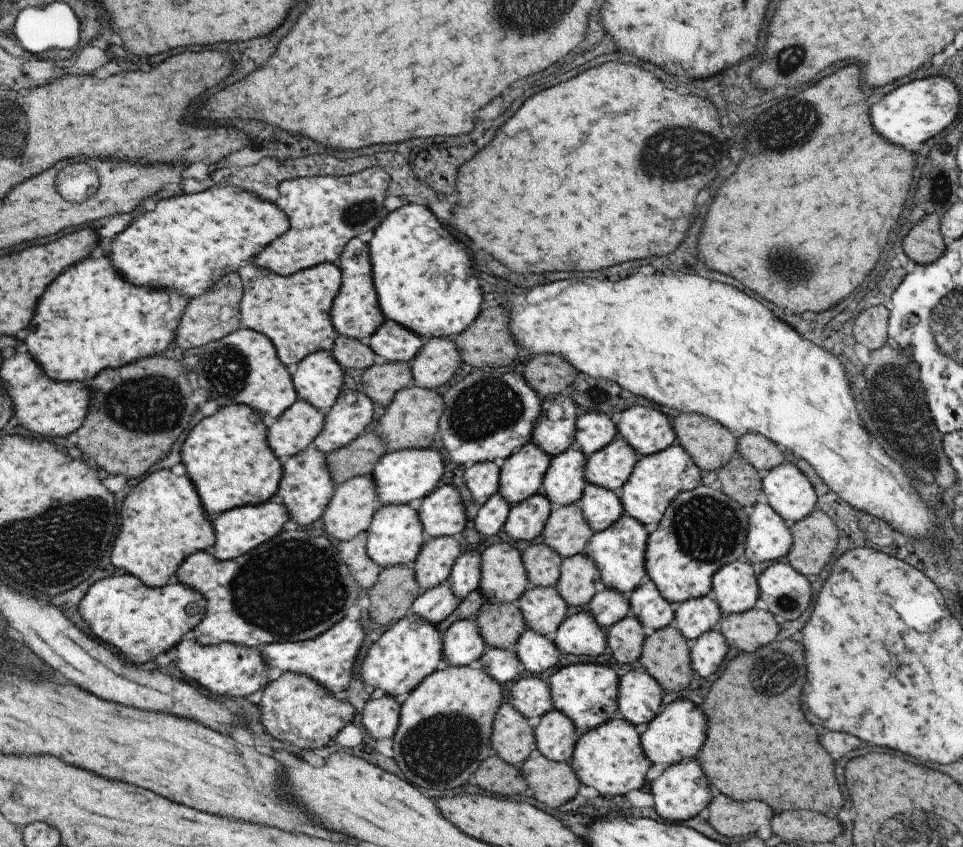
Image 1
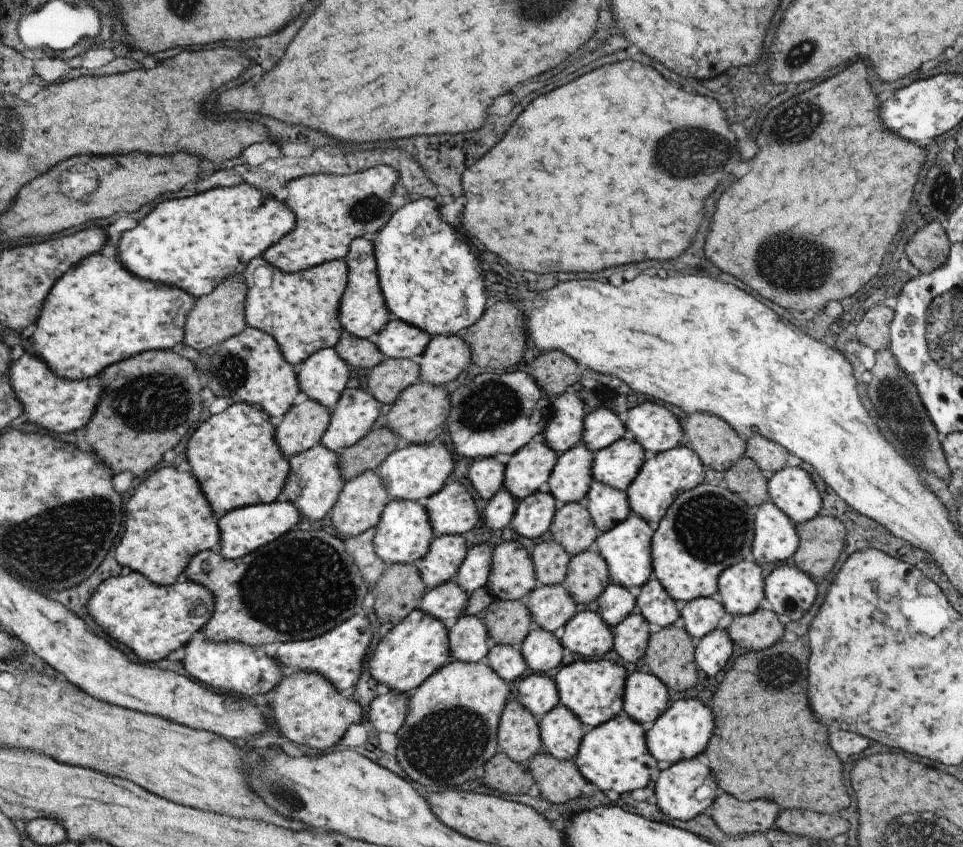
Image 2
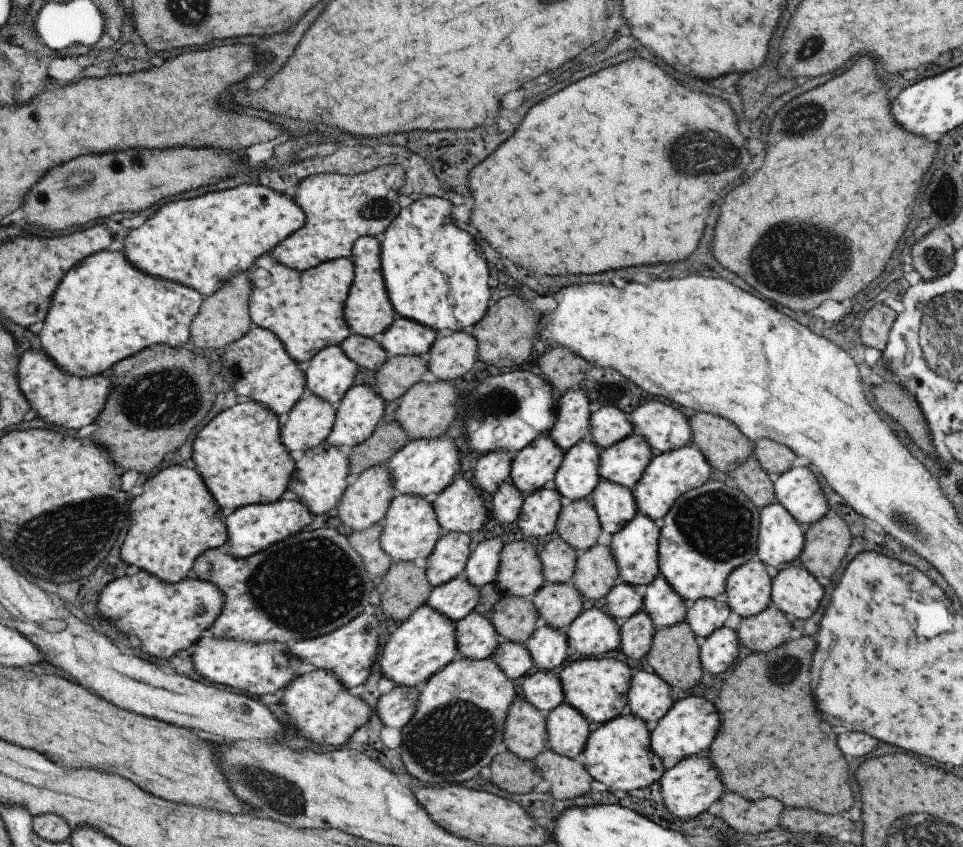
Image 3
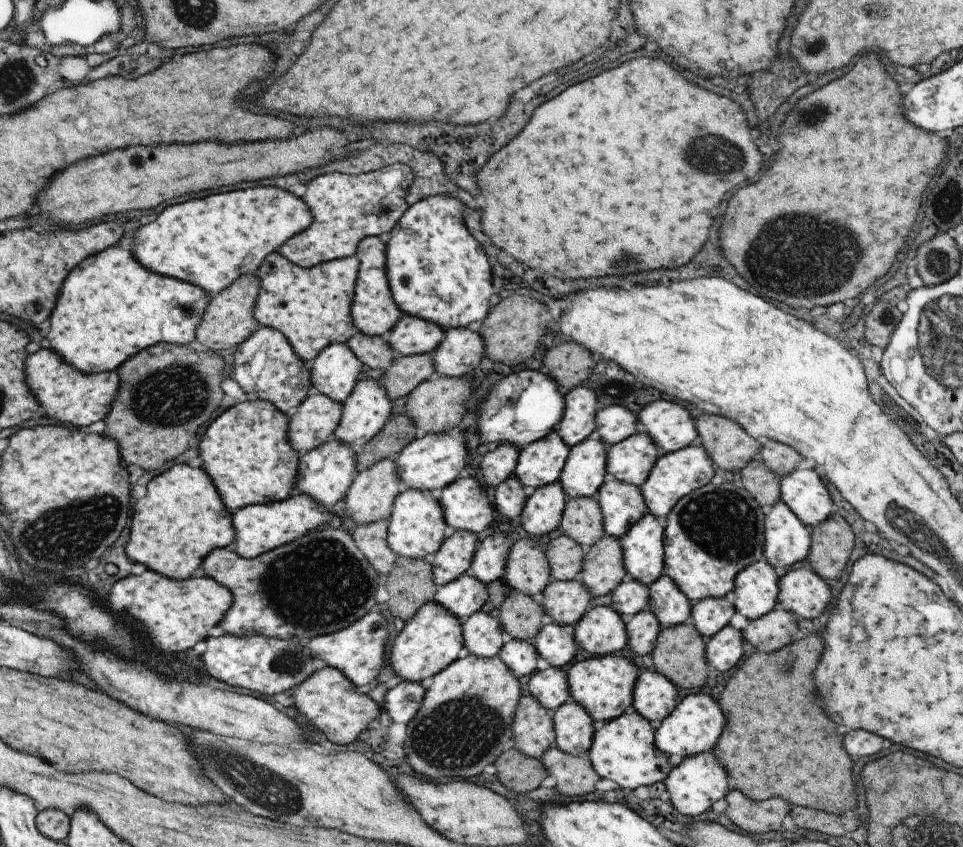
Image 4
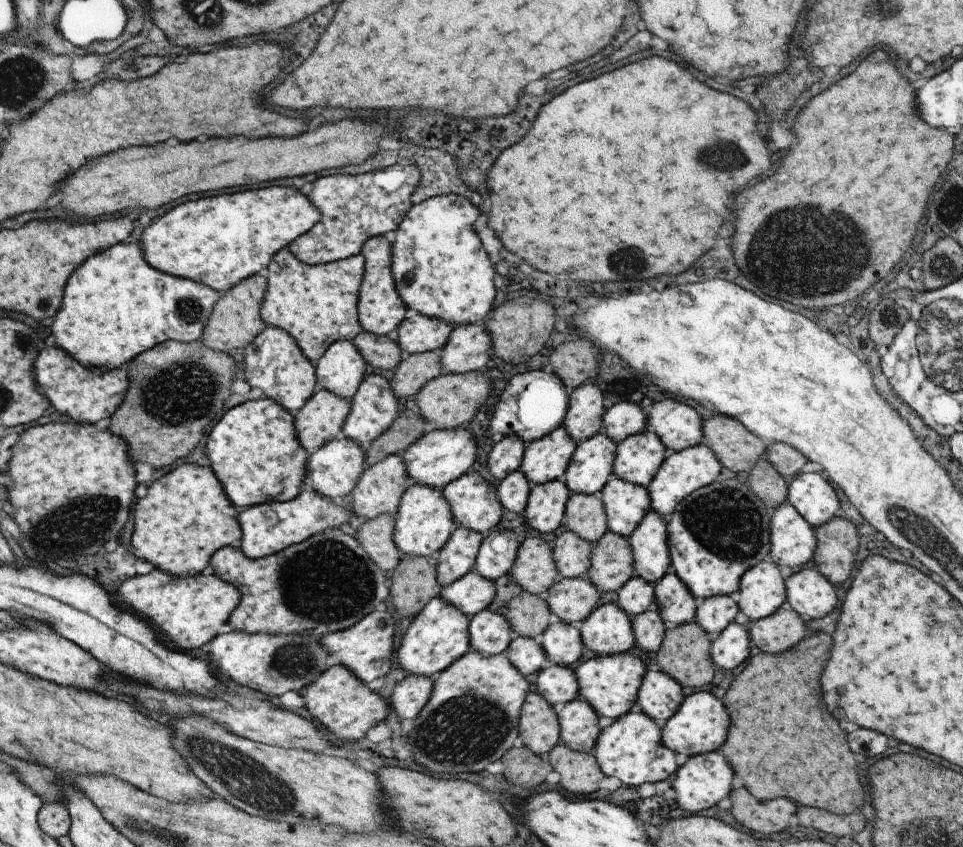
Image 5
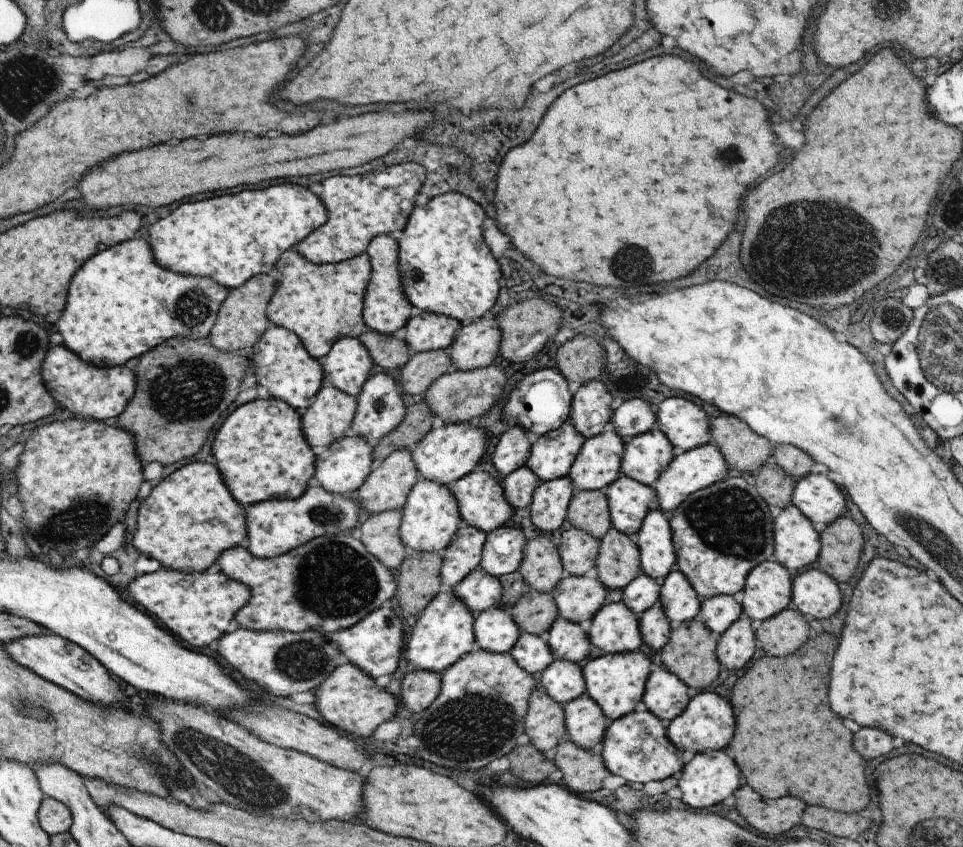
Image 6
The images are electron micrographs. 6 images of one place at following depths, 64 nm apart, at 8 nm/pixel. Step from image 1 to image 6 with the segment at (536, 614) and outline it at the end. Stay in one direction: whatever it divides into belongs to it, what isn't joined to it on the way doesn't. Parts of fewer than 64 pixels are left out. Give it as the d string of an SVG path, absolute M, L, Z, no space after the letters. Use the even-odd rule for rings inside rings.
M592 574L564 576L550 593L559 617L583 626L603 606L607 588Z

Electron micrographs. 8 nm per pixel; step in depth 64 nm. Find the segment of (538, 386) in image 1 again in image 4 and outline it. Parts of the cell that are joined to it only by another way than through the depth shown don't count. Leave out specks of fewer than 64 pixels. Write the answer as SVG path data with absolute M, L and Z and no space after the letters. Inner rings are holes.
M562 342L554 347L545 347L541 355L542 371L545 372L559 388L559 394L578 387L593 372L591 354L575 342Z

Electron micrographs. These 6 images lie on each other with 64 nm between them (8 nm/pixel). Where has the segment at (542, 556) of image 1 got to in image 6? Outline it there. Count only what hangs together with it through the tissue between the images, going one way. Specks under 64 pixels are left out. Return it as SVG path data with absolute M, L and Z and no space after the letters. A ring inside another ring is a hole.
M567 528L559 536L559 545L556 547L563 571L571 577L592 574L598 542L599 539L591 539L581 530Z

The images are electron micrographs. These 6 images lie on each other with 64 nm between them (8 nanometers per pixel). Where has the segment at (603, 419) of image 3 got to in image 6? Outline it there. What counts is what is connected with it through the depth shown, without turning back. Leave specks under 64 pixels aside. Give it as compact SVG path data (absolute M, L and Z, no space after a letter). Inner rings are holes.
M639 398L623 401L611 412L610 429L627 443L638 434L649 432L656 428L655 408Z

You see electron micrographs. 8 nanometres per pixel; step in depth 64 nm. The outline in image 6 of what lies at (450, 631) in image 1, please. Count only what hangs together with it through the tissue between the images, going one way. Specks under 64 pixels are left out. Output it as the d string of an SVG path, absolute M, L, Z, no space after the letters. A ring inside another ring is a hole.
M507 607L483 610L473 619L475 644L490 653L508 652L519 638L519 628Z

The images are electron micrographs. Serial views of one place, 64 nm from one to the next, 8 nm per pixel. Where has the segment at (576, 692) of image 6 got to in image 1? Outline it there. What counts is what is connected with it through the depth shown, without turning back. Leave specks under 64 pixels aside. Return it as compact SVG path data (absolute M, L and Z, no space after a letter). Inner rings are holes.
M525 674L509 686L509 704L525 718L541 716L553 709L546 680Z

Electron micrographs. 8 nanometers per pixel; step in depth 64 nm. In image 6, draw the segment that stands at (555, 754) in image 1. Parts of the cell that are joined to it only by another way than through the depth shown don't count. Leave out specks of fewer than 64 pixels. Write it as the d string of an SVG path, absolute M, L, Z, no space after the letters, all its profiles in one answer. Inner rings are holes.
M583 693L563 706L565 740L571 740L577 748L589 750L603 740L608 721L601 708Z

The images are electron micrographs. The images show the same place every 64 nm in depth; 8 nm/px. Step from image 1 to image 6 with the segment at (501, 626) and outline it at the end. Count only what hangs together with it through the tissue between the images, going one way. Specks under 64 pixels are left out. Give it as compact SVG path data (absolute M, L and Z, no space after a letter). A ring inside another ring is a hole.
M532 589L510 606L508 611L519 632L537 636L543 636L558 616L551 594Z

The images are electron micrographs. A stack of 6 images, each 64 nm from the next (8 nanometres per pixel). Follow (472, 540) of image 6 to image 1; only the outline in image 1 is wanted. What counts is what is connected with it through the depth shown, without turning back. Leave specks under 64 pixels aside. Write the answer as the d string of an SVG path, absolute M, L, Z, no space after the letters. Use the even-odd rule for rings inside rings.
M453 536L428 538L411 564L419 595L445 582L460 554L459 542Z

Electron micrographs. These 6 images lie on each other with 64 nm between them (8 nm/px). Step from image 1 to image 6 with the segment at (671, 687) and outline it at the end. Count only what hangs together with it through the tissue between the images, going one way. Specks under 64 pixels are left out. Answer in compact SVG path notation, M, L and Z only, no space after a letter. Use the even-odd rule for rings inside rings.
M691 619L687 622L672 625L667 644L660 648L662 668L675 674L685 686L704 690L719 673L719 662L715 658L715 644L717 642L710 636L711 630L701 620Z

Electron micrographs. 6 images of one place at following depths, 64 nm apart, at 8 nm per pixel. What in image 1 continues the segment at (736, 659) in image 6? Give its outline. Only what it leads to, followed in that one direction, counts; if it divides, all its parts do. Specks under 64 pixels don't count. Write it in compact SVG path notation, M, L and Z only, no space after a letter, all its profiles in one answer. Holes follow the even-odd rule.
M705 631L689 649L689 666L703 678L717 672L727 654L727 642L720 631Z

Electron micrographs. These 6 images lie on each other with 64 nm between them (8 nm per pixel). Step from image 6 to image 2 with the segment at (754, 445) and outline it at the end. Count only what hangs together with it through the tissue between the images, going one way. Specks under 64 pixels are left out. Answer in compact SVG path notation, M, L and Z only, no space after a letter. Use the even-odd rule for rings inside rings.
M703 412L688 414L679 421L679 426L681 426L681 434L683 434L680 444L693 450L699 456L699 462L705 469L712 468L717 472L724 472L735 462L739 462L741 456L745 454L744 440L733 432L733 428L727 422L723 422L721 418L717 418L713 414Z

